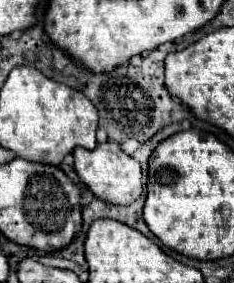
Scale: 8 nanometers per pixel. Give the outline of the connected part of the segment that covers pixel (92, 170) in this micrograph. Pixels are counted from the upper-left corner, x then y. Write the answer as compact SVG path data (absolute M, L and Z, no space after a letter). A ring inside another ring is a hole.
M103 142L103 144L97 144L95 150L87 150L87 148L75 148L73 150L73 156L75 156L75 172L77 176L81 178L81 182L85 186L89 186L93 190L93 194L109 204L131 204L135 202L141 192L143 192L143 182L141 182L141 166L135 158L127 156L123 150L121 150L121 144L119 142Z

